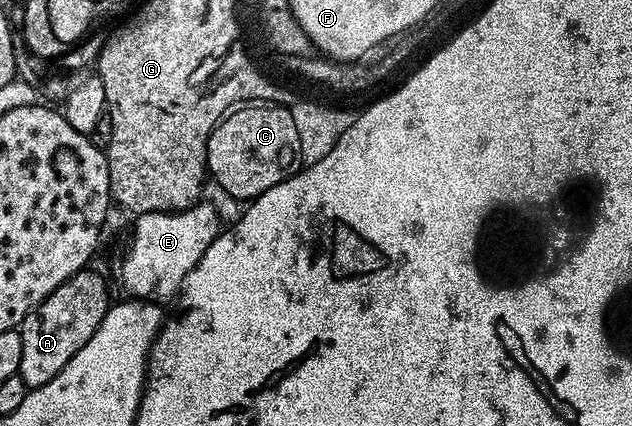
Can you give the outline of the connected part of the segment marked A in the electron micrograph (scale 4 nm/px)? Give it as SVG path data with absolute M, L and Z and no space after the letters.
M93 268L81 270L71 276L51 296L42 300L34 313L28 314L21 321L19 333L21 336L21 359L17 373L25 381L26 387L42 386L50 382L60 370L95 336L95 328L109 311L109 286L101 274L96 274Z

